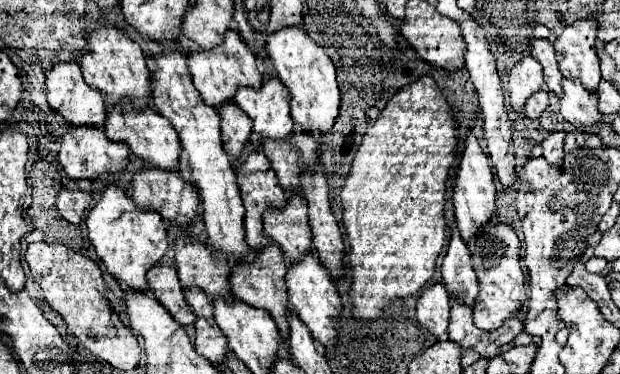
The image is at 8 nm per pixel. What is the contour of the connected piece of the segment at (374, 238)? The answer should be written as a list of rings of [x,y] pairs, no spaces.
[[[430,76],[404,86],[364,134],[342,186],[344,228],[350,242],[352,316],[372,322],[396,300],[424,288],[444,248],[448,170],[456,154],[456,122]]]

